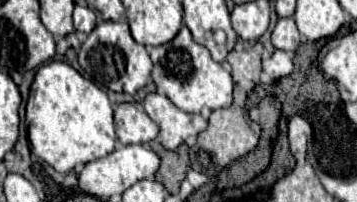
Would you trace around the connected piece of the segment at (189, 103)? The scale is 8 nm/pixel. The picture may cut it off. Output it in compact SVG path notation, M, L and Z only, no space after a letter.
M182 26L182 30L172 42L150 48L150 54L154 62L152 80L156 82L158 90L162 90L180 110L188 114L200 114L204 106L210 110L218 110L218 108L228 108L232 104L234 82L232 76L222 66L226 66L227 61L214 62L210 58L210 52L192 40L192 34L186 26Z

